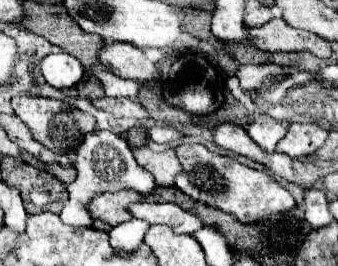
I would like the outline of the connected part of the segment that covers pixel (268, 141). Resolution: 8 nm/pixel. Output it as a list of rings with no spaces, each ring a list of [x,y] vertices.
[[[263,112],[255,114],[255,120],[247,128],[247,134],[251,136],[251,140],[257,146],[261,146],[265,152],[275,152],[275,146],[285,136],[285,132],[287,132],[287,124],[277,122]]]

